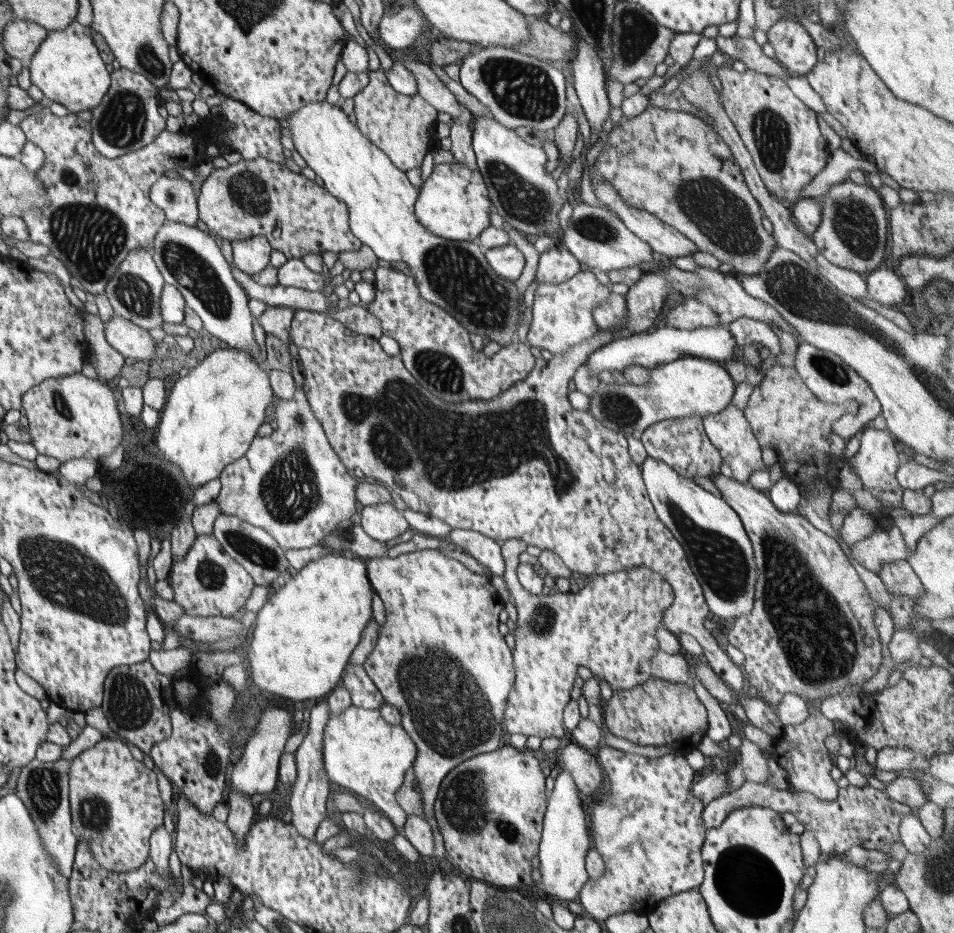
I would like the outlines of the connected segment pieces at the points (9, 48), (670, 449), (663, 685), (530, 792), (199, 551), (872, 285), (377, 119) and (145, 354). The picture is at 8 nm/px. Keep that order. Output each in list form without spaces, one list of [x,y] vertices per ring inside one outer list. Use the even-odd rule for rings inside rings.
[[[15,18],[11,23],[6,25],[5,31],[3,32],[3,45],[6,52],[12,57],[16,57],[16,59],[19,60],[24,59],[26,63],[28,63],[34,54],[36,54],[36,51],[41,47],[45,36],[48,36],[49,34],[50,30],[39,24]]]
[[[688,416],[670,418],[652,424],[642,432],[640,439],[648,456],[661,460],[673,468],[681,477],[709,476],[710,479],[722,472],[723,458],[711,443],[703,425],[703,418]]]
[[[652,678],[635,688],[612,692],[609,701],[603,701],[602,716],[609,731],[640,746],[670,746],[687,752],[696,749],[706,735],[708,715],[692,685]]]
[[[503,743],[503,745],[496,749],[494,752],[482,753],[468,760],[465,760],[462,764],[456,765],[456,768],[452,769],[441,782],[435,803],[435,820],[438,824],[440,834],[444,839],[444,846],[450,858],[454,860],[456,864],[467,874],[467,876],[473,876],[478,881],[485,881],[490,885],[500,886],[502,888],[524,888],[524,881],[532,882],[530,872],[532,872],[532,860],[537,857],[539,851],[539,844],[542,836],[543,819],[547,809],[547,798],[549,797],[546,792],[546,776],[540,769],[540,762],[538,758],[534,756],[534,752],[531,750],[518,750],[512,747],[509,743]]]
[[[198,535],[182,558],[173,562],[168,581],[174,589],[174,598],[186,615],[194,617],[232,617],[245,607],[252,593],[252,576],[236,563],[212,535]]]
[[[881,267],[864,276],[869,286],[870,299],[880,304],[894,306],[909,294],[905,282],[895,270]]]
[[[382,69],[370,71],[369,74],[369,84],[353,99],[356,127],[372,144],[388,155],[396,168],[406,173],[407,170],[420,167],[426,153],[434,151],[437,144],[437,111],[418,94],[405,96],[396,92],[388,84]]]
[[[116,314],[104,324],[108,344],[122,356],[135,360],[152,360],[156,340],[147,330]]]

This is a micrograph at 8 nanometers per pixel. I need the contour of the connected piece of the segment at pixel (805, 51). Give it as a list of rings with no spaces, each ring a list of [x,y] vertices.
[[[782,18],[766,31],[768,42],[776,51],[774,60],[786,71],[806,76],[814,69],[818,63],[817,46],[800,22]]]

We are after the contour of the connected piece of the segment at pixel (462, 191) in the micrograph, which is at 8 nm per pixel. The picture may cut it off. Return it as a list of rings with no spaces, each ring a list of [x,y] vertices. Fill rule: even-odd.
[[[464,163],[434,164],[433,171],[424,181],[418,193],[418,199],[414,204],[414,216],[420,221],[425,229],[433,235],[451,241],[472,241],[480,236],[490,226],[490,198],[488,198],[488,187],[484,182],[479,168],[474,170],[468,168]]]

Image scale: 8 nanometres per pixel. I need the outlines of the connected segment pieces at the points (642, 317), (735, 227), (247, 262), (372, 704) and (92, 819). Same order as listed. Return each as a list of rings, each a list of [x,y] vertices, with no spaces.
[[[646,273],[642,278],[638,279],[628,291],[625,296],[625,303],[627,304],[627,320],[625,324],[621,324],[615,330],[604,330],[599,328],[599,332],[595,336],[588,338],[572,349],[563,352],[563,354],[553,354],[552,359],[545,360],[544,357],[536,359],[536,364],[529,372],[528,378],[518,381],[513,384],[508,390],[501,392],[498,396],[488,400],[471,400],[462,401],[460,403],[449,403],[445,400],[440,400],[431,392],[428,392],[419,382],[410,374],[410,371],[404,366],[401,355],[390,356],[382,350],[377,339],[371,336],[361,335],[354,332],[347,326],[344,326],[339,320],[332,318],[330,315],[320,314],[319,312],[300,310],[298,309],[293,316],[291,328],[289,329],[289,337],[293,339],[294,345],[298,348],[298,354],[302,360],[304,368],[304,392],[307,396],[307,401],[311,406],[314,416],[321,422],[325,435],[329,440],[330,446],[334,452],[339,456],[339,459],[344,463],[347,469],[360,468],[365,476],[379,480],[381,484],[386,484],[390,490],[394,490],[404,502],[408,505],[410,510],[414,512],[422,512],[425,515],[436,516],[451,526],[453,529],[460,530],[473,530],[480,534],[488,536],[488,538],[496,542],[506,542],[511,539],[521,539],[526,545],[537,546],[541,551],[552,551],[564,562],[566,568],[571,572],[578,572],[581,575],[587,576],[602,576],[608,575],[612,572],[621,572],[628,568],[650,568],[653,572],[660,574],[670,584],[672,592],[675,594],[675,600],[668,609],[664,609],[662,615],[662,624],[666,630],[670,630],[676,637],[681,632],[694,636],[703,648],[703,659],[709,667],[720,676],[724,683],[732,686],[736,692],[737,700],[741,703],[745,710],[746,716],[752,725],[760,728],[775,740],[779,739],[783,732],[783,724],[778,718],[775,708],[768,704],[766,701],[757,699],[756,697],[747,697],[744,695],[744,674],[741,667],[736,665],[726,655],[725,648],[721,648],[718,640],[714,637],[712,631],[707,630],[704,626],[704,620],[713,618],[712,613],[709,611],[705,602],[705,596],[699,581],[696,579],[695,573],[690,568],[685,552],[682,549],[680,542],[674,538],[669,528],[662,520],[658,518],[657,512],[652,508],[651,500],[647,494],[647,488],[641,475],[641,466],[637,465],[631,457],[628,448],[627,437],[606,428],[600,420],[595,419],[590,411],[582,411],[575,409],[569,401],[568,384],[573,380],[575,372],[578,370],[579,365],[584,365],[587,358],[592,352],[602,348],[606,344],[620,340],[620,338],[630,337],[636,333],[641,333],[646,330],[651,330],[660,324],[662,314],[664,314],[664,302],[668,296],[668,288],[670,283],[660,274]]]
[[[650,104],[639,116],[632,119],[624,114],[622,116],[618,126],[613,126],[612,132],[606,134],[608,142],[604,153],[600,153],[595,163],[585,169],[586,186],[591,186],[588,180],[602,175],[616,188],[624,204],[644,210],[676,228],[697,246],[697,250],[708,252],[720,262],[730,264],[735,272],[758,274],[768,262],[777,242],[773,234],[764,229],[760,204],[745,183],[728,144],[713,126],[688,112],[662,109]]]
[[[254,236],[246,240],[232,240],[235,266],[246,274],[262,272],[270,262],[272,245],[265,237]]]
[[[347,662],[341,683],[351,695],[354,706],[368,709],[379,709],[385,702],[384,697],[367,676],[365,668],[360,664]]]
[[[104,736],[92,748],[71,759],[71,815],[74,834],[90,846],[99,865],[114,872],[130,872],[143,866],[150,858],[151,836],[162,827],[164,804],[158,792],[154,769],[134,760],[126,742],[117,737]]]

